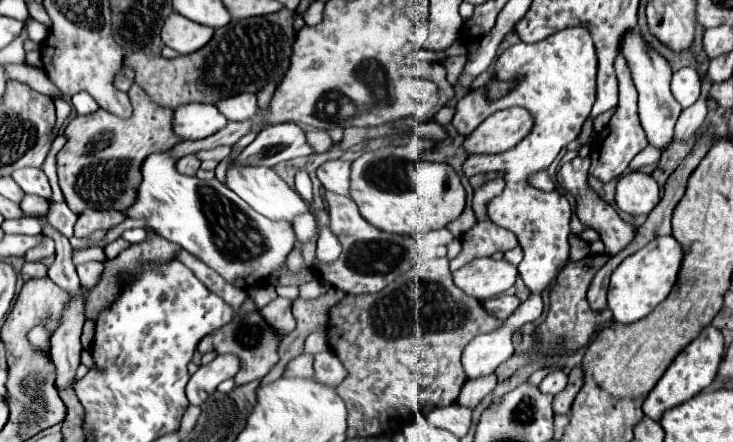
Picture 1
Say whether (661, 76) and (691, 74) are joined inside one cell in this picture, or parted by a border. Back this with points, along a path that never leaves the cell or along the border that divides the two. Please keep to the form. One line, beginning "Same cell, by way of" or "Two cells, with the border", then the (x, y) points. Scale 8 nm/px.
Two cells, with the border (672, 72), (672, 81), (670, 84), (670, 88), (673, 97), (675, 97), (675, 99), (679, 102), (679, 105), (681, 105), (682, 108)

